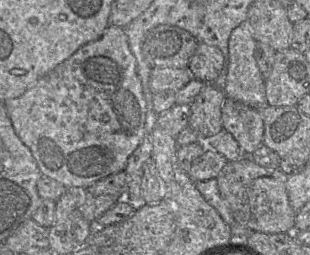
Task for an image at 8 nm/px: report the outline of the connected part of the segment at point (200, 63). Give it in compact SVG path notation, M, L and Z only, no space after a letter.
M199 42L195 53L190 58L188 69L192 78L214 84L224 67L221 50L212 45Z

